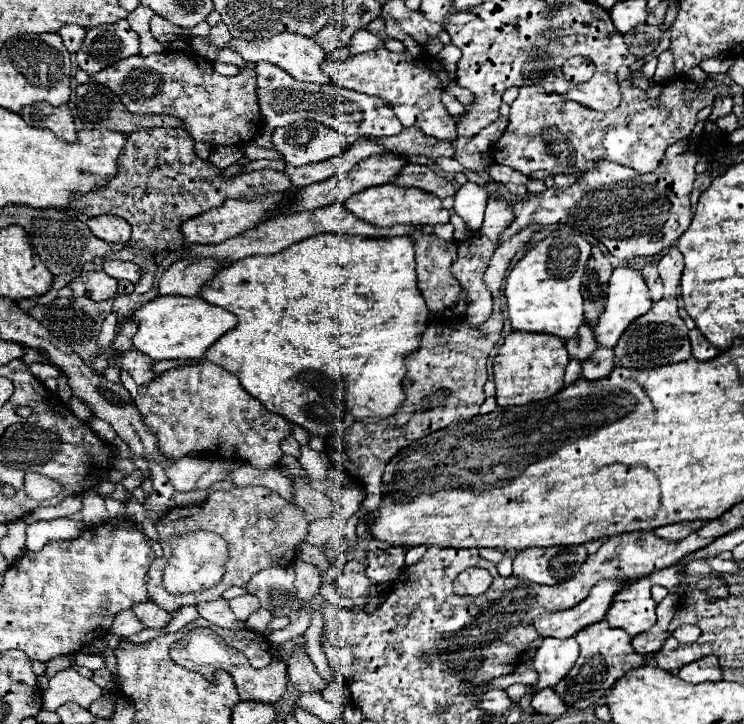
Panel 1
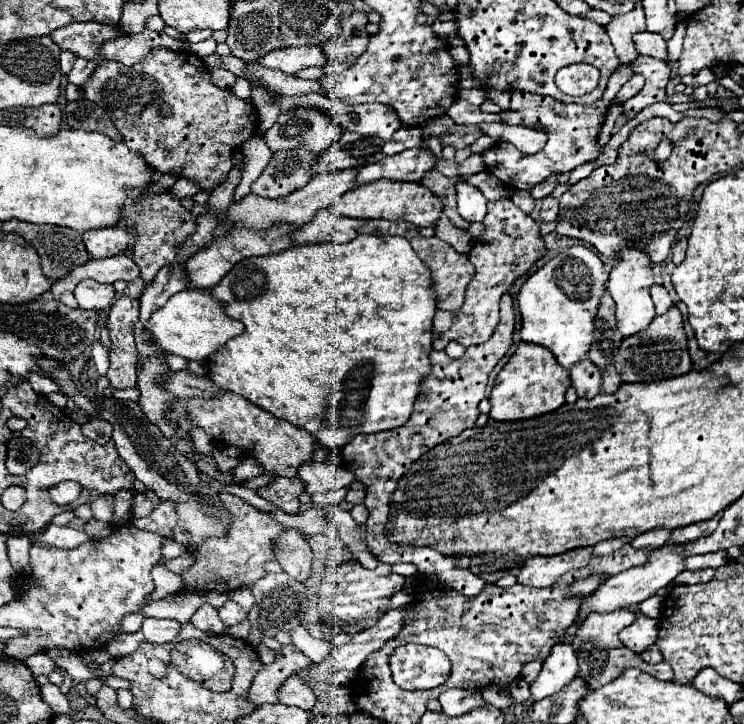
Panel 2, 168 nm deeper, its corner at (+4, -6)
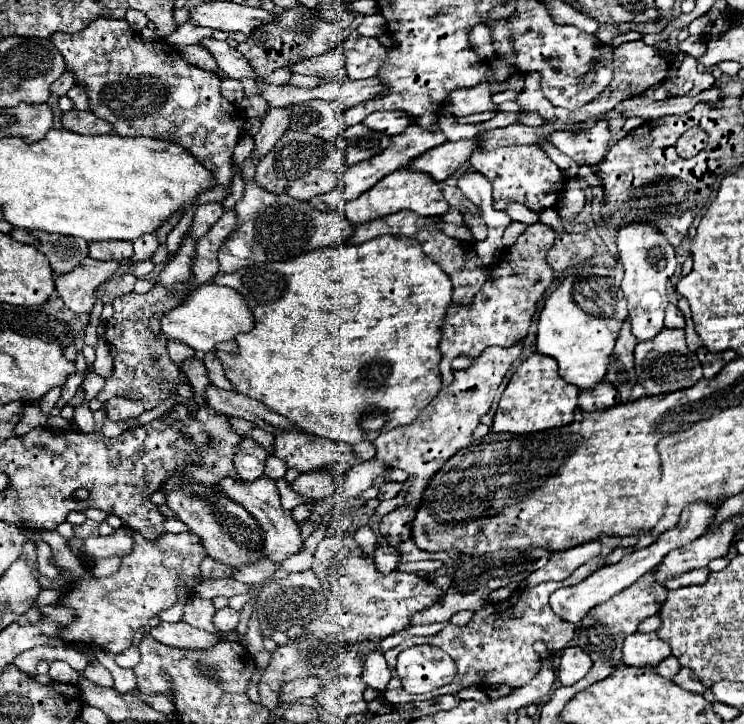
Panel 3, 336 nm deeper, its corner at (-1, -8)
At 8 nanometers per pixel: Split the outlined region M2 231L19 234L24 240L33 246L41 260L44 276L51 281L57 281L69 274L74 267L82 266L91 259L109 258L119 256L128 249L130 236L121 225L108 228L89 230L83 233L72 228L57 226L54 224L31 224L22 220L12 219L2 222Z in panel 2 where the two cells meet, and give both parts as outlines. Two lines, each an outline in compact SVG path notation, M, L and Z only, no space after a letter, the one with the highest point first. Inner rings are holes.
M12 219L2 222L2 231L19 234L33 246L41 260L44 276L51 281L57 281L69 274L74 267L82 266L91 261L86 245L83 243L82 233L65 226L54 224L31 224L22 220Z
M121 225L89 230L83 232L82 237L91 259L119 256L128 249L130 240L128 231Z

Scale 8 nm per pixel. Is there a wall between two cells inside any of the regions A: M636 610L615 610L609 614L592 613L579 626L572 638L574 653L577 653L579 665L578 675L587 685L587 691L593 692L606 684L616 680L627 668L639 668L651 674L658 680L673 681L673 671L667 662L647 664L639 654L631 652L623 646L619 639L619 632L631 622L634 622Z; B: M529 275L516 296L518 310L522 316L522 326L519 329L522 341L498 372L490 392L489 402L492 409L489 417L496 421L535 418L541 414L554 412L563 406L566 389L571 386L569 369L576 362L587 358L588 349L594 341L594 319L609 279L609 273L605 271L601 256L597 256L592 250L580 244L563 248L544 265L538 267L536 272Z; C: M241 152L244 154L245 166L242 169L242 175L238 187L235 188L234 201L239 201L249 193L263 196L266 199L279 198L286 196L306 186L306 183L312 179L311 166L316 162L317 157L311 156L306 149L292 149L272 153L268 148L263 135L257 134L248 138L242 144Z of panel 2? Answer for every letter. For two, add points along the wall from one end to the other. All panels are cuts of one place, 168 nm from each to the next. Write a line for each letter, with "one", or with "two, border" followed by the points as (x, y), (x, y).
A: one
B: two, border (522, 341), (538, 343), (545, 347), (562, 366), (568, 369)
C: two, border (273, 153), (259, 176), (250, 185), (251, 192)

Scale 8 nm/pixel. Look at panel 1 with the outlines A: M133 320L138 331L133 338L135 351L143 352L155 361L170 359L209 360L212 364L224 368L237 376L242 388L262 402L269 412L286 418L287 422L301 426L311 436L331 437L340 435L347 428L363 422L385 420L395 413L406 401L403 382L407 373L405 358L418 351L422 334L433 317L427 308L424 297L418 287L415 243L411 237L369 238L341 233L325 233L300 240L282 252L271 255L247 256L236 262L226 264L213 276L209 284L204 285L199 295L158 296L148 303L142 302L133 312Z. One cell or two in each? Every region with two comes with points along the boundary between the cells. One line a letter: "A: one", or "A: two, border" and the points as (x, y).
A: two, border (199, 295), (210, 303), (227, 309), (237, 322), (205, 352), (205, 358)

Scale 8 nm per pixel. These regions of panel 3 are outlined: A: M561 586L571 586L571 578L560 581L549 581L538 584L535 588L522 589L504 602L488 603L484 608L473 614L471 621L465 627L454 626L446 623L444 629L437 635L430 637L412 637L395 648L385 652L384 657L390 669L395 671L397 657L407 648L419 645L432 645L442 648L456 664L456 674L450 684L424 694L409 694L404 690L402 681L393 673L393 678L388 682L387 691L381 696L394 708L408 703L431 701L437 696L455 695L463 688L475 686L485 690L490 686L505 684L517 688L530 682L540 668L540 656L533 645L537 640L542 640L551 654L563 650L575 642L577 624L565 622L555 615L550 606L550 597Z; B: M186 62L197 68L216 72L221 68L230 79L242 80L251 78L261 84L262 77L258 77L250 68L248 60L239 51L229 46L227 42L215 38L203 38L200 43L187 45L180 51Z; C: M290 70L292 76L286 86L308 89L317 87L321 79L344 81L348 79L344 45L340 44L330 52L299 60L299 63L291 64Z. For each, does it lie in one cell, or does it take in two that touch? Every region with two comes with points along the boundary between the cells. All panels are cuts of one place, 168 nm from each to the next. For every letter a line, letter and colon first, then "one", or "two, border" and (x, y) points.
A: one
B: two, border (200, 43), (214, 59), (218, 67)
C: two, border (292, 72), (314, 75), (320, 79)

